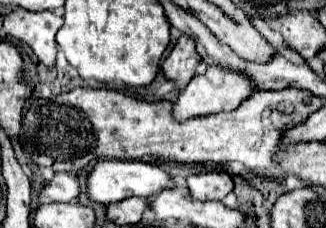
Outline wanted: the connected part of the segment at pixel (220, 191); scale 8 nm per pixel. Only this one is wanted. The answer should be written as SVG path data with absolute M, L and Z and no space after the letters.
M212 171L212 173L198 173L188 177L188 189L194 199L200 201L222 201L232 189L232 177L226 171Z

